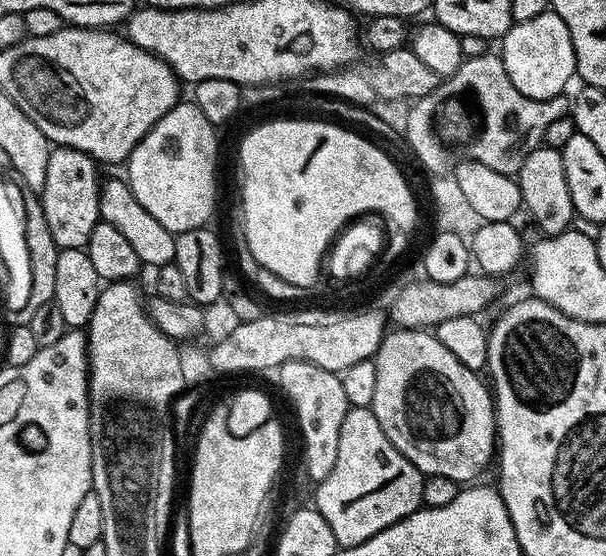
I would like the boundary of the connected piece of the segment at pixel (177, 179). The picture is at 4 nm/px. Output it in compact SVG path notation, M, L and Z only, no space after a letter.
M178 102L174 108L147 133L135 146L129 156L127 183L129 189L139 198L141 205L171 233L186 232L192 228L208 225L209 215L217 204L217 132L218 129L207 118L203 118L203 110L199 110L192 102Z

